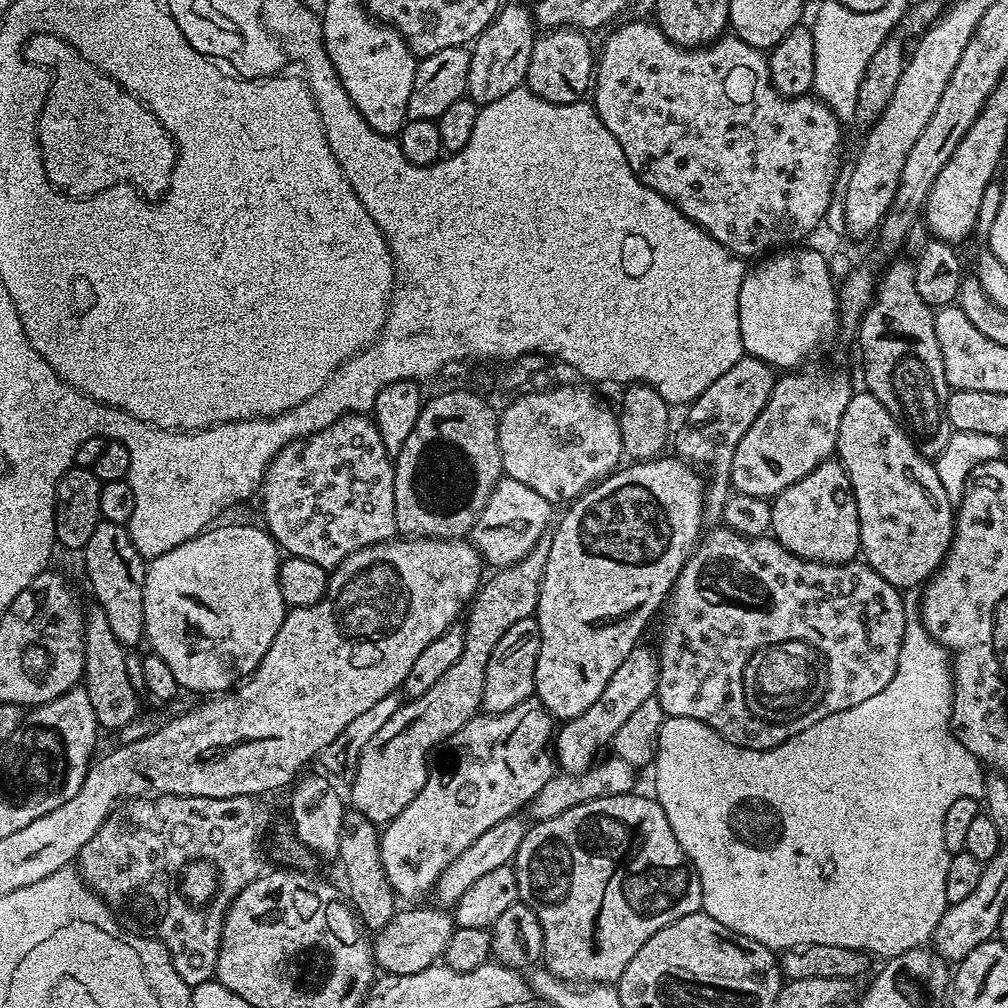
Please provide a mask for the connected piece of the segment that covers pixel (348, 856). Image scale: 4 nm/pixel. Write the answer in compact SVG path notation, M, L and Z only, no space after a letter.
M347 811L344 816L344 827L337 855L338 862L341 862L346 876L348 886L346 894L349 903L363 927L370 928L369 931L372 932L384 929L398 910L398 898L389 884L389 879L386 878L385 868L381 862L379 833L377 825L370 823L360 812Z

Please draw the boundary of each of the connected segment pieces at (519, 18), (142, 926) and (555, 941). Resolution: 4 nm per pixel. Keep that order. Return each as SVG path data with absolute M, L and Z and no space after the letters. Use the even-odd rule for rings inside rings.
M505 3L487 30L476 37L470 51L467 99L479 106L498 102L510 90L521 87L527 81L532 47L538 39L536 21L527 7Z
M152 796L129 799L113 808L108 820L102 822L98 834L94 834L94 838L90 838L86 846L82 846L78 857L78 871L88 887L104 899L105 904L129 929L159 940L168 949L168 953L172 955L174 970L178 970L178 978L182 978L182 982L188 984L196 980L201 984L216 975L225 912L234 897L247 884L254 882L261 871L259 844L263 842L264 831L272 820L264 802L255 796ZM195 860L209 861L216 871L216 893L203 911L186 900L184 893L180 891L181 875Z
M636 795L602 796L576 805L572 809L558 814L557 817L529 827L527 834L522 838L522 846L518 846L514 867L520 895L519 901L532 908L534 914L537 915L538 922L541 923L544 938L543 967L562 982L579 982L581 985L591 986L594 984L611 985L613 982L619 981L620 975L626 970L626 966L634 958L634 954L638 954L638 950L642 950L644 943L654 934L658 934L658 930L670 926L686 914L701 911L700 879L695 868L689 862L688 855L682 850L678 838L674 838L674 830L670 830L670 822L666 818L662 806L651 795Z

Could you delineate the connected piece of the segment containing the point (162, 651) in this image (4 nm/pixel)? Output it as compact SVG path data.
M212 526L207 529L206 534L201 534L190 538L182 546L174 546L174 550L170 550L166 554L162 554L158 560L151 561L150 567L144 573L144 640L150 642L152 640L151 651L155 655L162 658L162 662L166 662L170 666L171 672L174 673L174 678L178 678L181 689L188 690L188 688L220 688L216 690L228 690L233 687L234 682L241 679L240 672L243 674L250 674L256 669L256 665L262 662L264 657L264 650L270 646L273 632L280 629L280 621L282 619L282 601L280 599L280 587L278 586L278 570L280 569L280 561L282 559L282 552L274 543L271 536L267 535L263 527L257 528L216 528L220 526Z

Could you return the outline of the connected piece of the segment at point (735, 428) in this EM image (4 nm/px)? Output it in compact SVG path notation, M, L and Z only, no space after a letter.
M745 354L734 362L734 366L730 366L730 370L726 370L726 374L722 374L722 378L710 382L697 400L687 405L685 424L681 426L680 433L674 436L675 455L697 469L705 468L708 471L704 511L709 521L721 519L730 495L734 450L738 450L738 442L742 442L742 434L750 430L754 418L762 414L762 406L766 406L777 379L777 373L771 366Z

